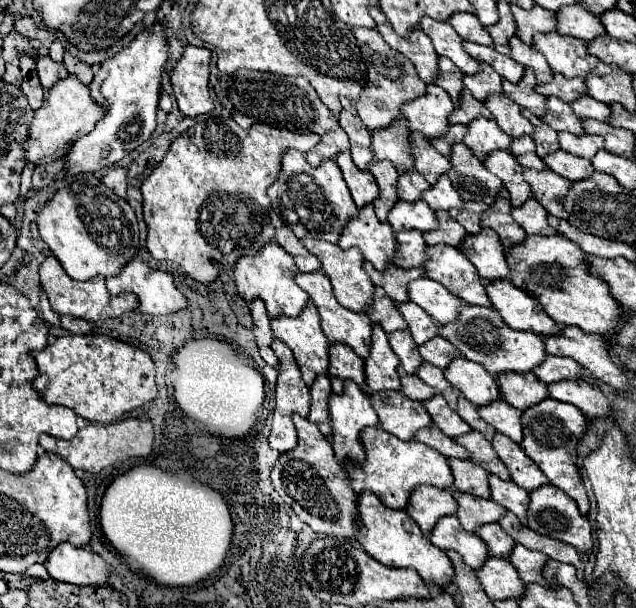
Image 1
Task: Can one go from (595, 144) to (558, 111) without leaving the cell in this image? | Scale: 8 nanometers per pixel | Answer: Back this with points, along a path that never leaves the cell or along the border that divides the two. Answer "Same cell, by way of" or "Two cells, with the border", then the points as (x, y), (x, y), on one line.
Two cells, with the border (558, 132), (569, 132), (573, 135), (577, 135), (577, 137), (582, 137), (586, 134)

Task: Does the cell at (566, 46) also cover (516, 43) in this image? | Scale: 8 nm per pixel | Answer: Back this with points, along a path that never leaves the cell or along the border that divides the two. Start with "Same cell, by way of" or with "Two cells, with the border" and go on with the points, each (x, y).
Two cells, with the border (532, 45), (533, 47), (535, 47), (537, 51), (543, 53), (545, 59), (547, 59), (547, 63), (549, 63), (551, 69), (554, 71), (554, 74)

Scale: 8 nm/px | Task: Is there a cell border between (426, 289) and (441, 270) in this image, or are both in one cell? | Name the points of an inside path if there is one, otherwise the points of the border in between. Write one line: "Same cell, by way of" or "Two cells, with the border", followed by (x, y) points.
Two cells, with the border (425, 277), (441, 283), (453, 295), (460, 297), (464, 304)

